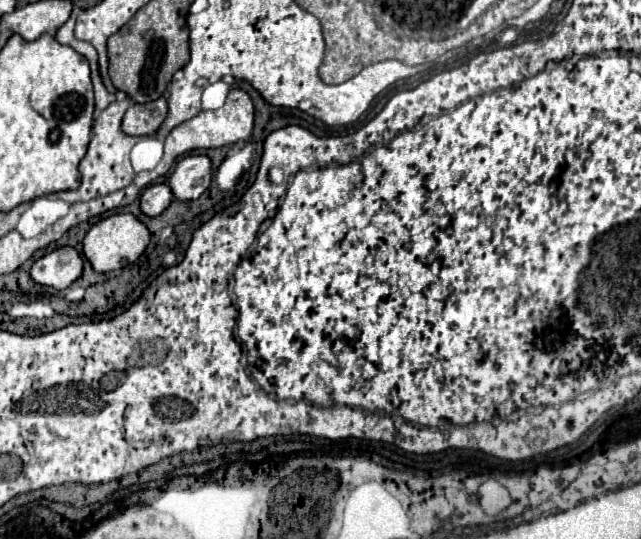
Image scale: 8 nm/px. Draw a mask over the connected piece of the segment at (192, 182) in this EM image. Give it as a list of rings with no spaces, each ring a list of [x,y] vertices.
[[[192,154],[184,156],[174,172],[168,178],[168,186],[172,188],[172,194],[176,200],[188,202],[198,200],[200,194],[210,186],[212,180],[212,164],[208,156]]]

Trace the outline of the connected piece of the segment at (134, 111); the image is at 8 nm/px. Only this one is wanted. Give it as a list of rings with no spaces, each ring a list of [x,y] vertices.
[[[164,96],[146,104],[130,104],[122,120],[122,132],[130,136],[152,136],[166,118],[166,112],[168,106]]]

